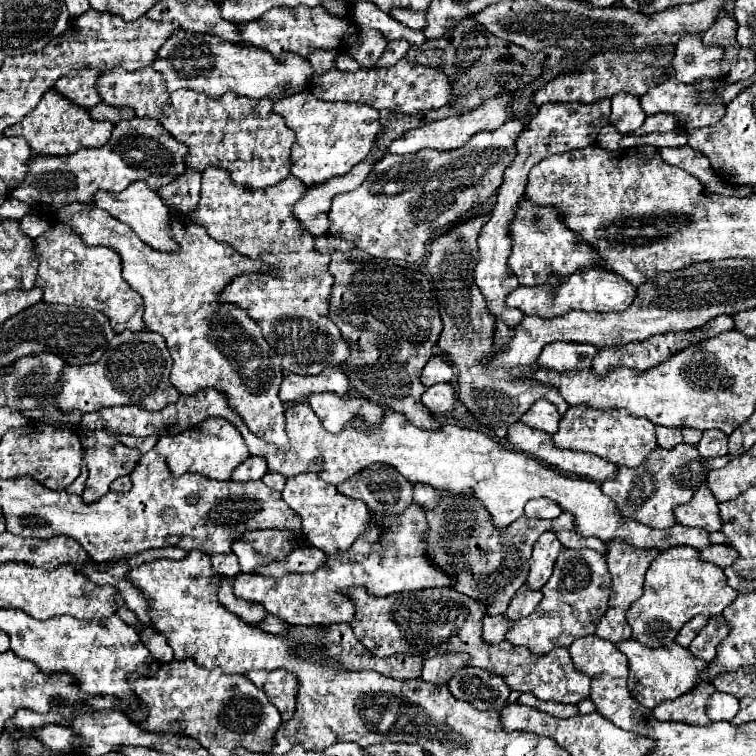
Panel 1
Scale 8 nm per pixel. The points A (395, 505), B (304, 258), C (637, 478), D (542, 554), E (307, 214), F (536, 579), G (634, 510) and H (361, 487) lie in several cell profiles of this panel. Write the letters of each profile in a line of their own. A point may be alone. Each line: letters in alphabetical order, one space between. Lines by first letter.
A H
B
C G
D F
E

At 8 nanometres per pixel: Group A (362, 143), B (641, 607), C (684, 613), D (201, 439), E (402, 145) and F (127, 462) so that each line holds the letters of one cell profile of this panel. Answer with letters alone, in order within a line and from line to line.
A
B C
D
E
F

